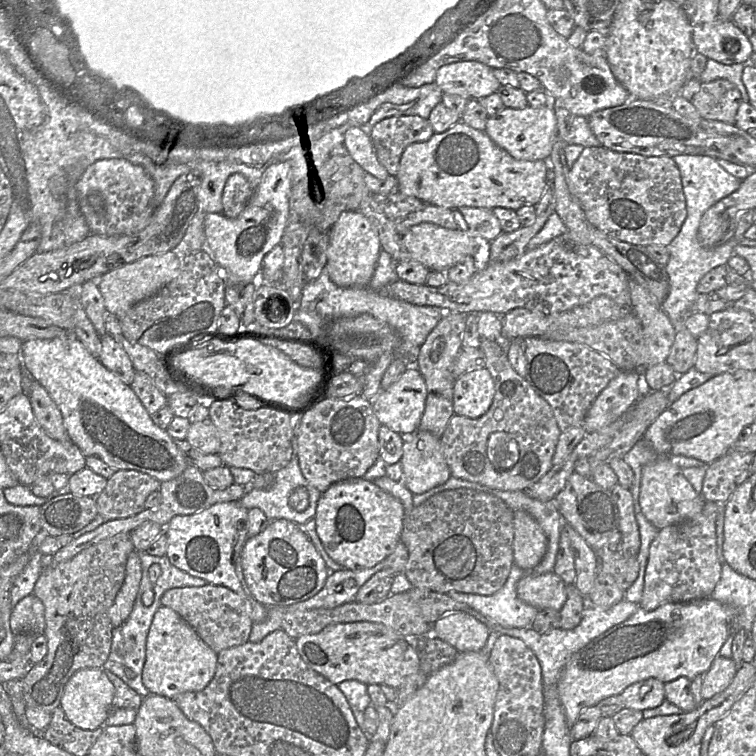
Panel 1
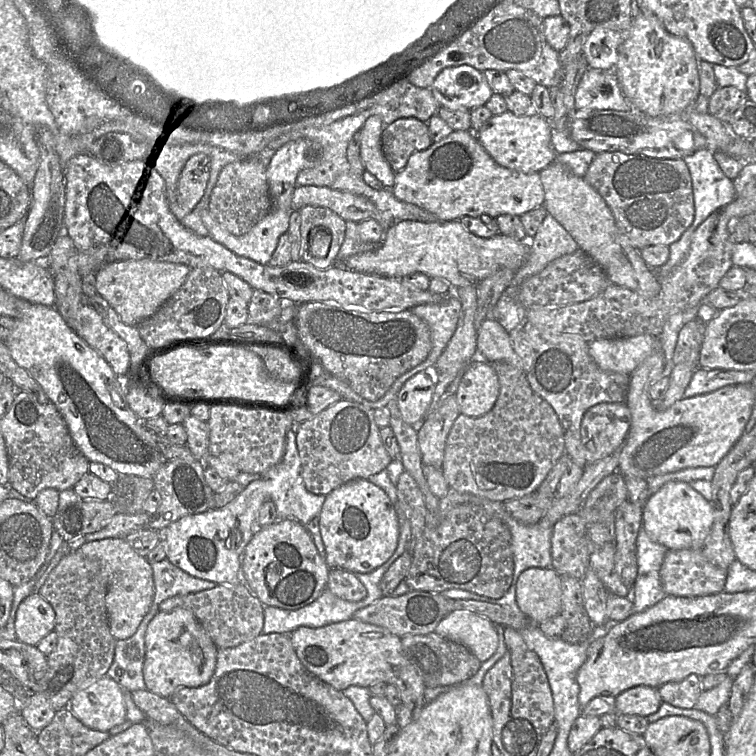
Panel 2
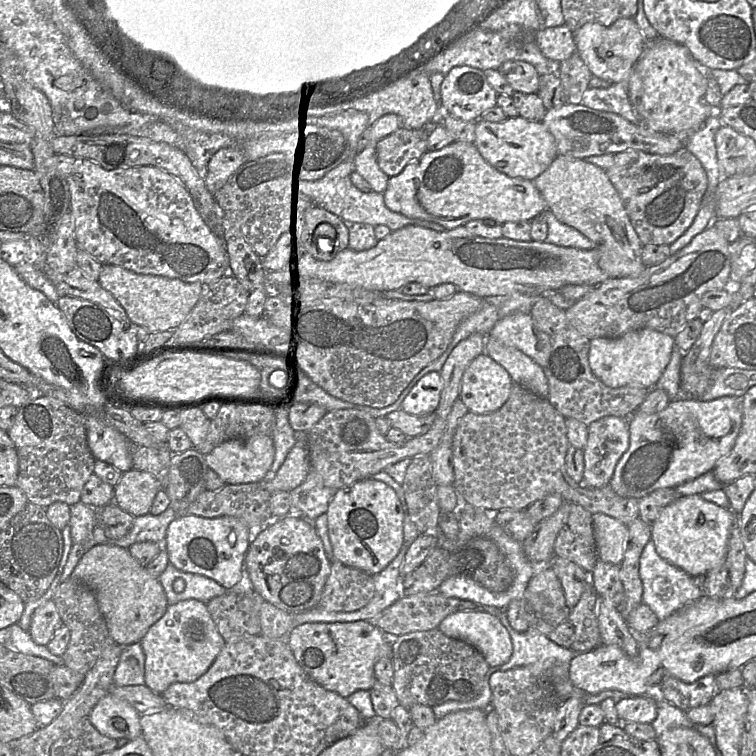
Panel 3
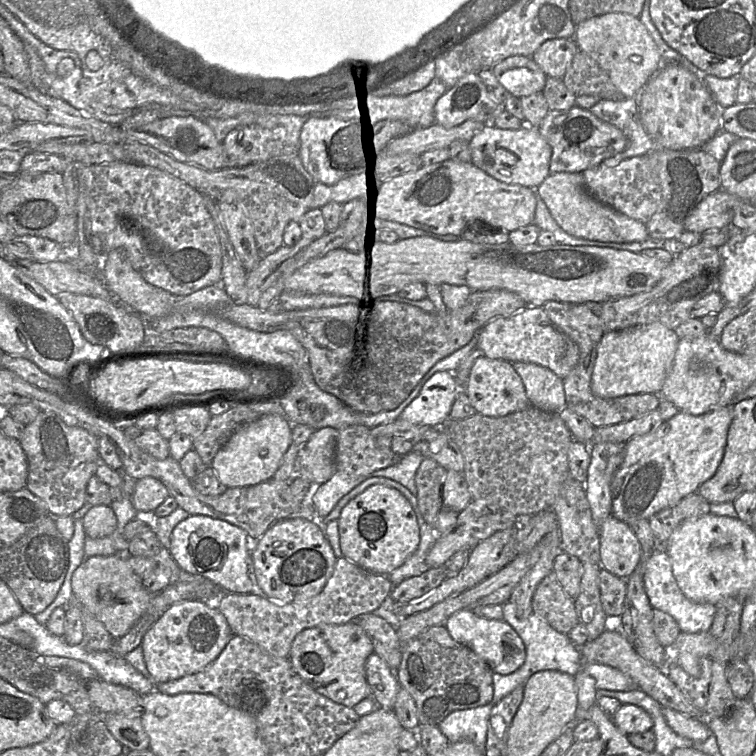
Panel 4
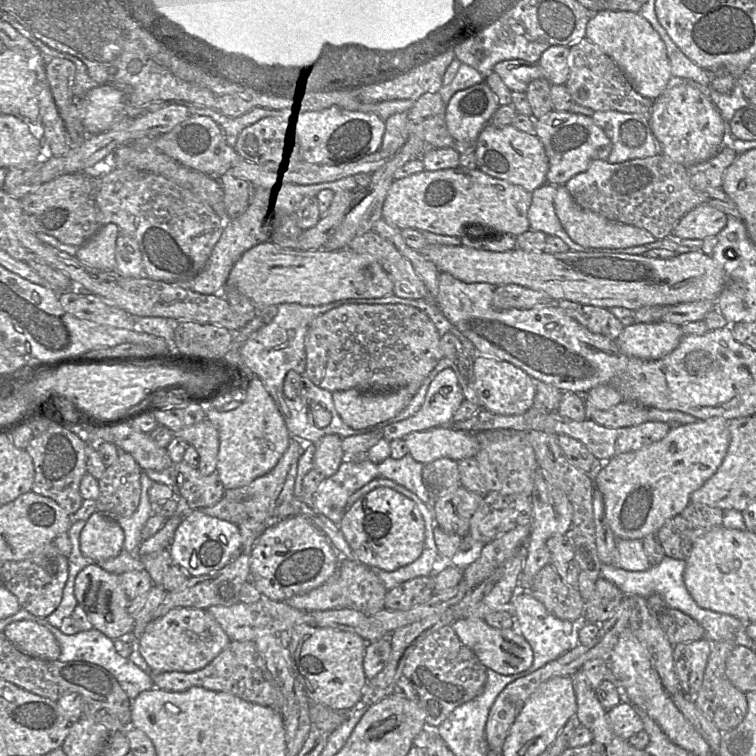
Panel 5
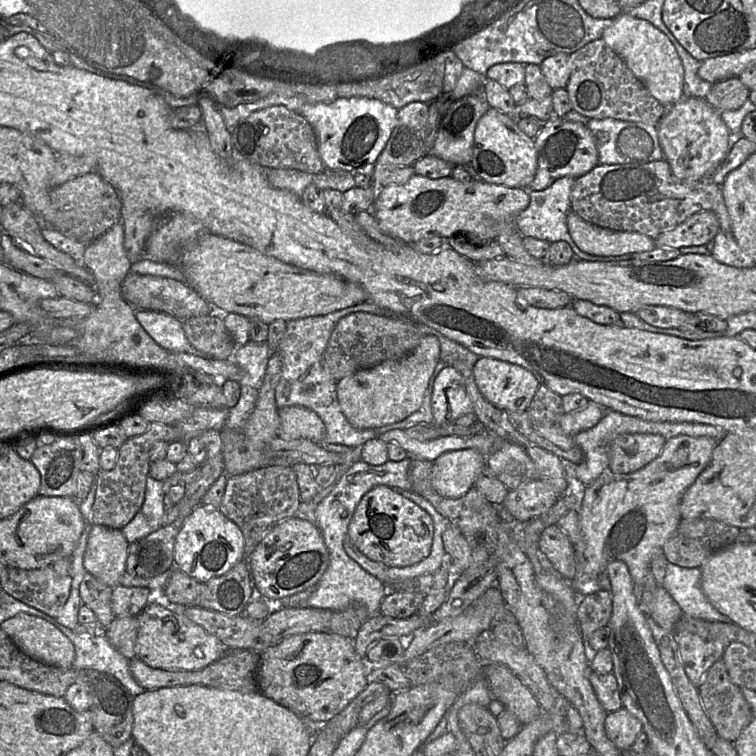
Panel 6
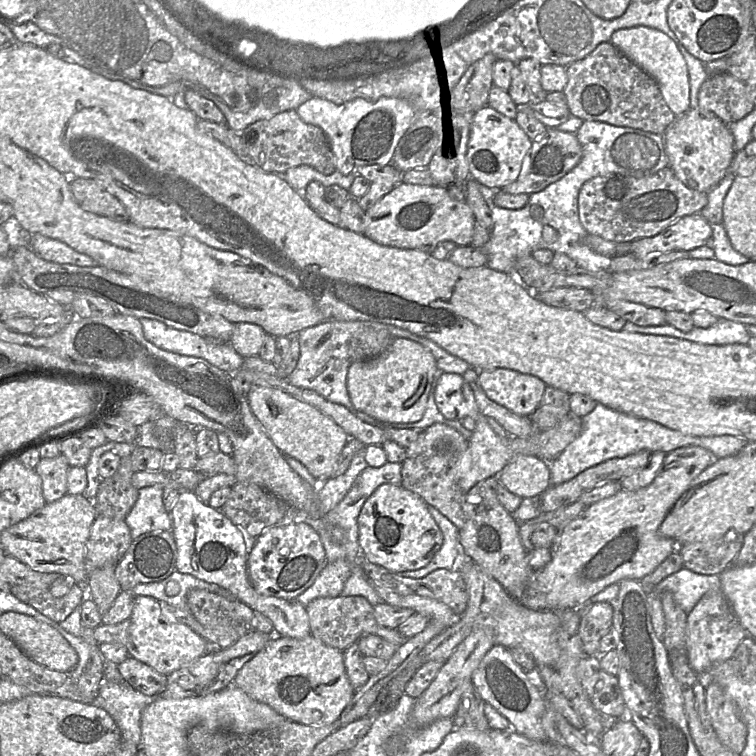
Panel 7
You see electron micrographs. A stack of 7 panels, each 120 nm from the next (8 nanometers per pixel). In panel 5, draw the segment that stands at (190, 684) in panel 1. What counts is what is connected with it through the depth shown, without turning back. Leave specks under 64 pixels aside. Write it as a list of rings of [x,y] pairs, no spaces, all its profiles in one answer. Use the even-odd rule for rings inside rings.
[[[178,607],[149,622],[136,641],[136,648],[147,663],[149,673],[193,672],[211,662],[230,641],[206,609]]]

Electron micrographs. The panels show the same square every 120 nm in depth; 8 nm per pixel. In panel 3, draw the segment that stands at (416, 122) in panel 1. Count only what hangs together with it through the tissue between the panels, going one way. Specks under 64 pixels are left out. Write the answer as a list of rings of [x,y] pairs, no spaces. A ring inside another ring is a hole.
[[[401,127],[379,140],[376,146],[377,162],[389,177],[402,172],[405,166],[420,158],[427,150],[429,131],[425,128]]]

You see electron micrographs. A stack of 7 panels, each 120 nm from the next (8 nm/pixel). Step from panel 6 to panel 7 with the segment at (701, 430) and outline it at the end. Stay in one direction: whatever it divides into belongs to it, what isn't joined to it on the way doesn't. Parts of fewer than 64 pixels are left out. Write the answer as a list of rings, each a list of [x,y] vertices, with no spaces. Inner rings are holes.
[[[598,403],[587,416],[582,418],[581,433],[559,456],[546,462],[550,462],[551,483],[557,485],[609,459],[624,458],[642,450],[651,453],[661,451],[667,454],[681,447],[698,446],[710,451],[715,459],[719,459],[736,455],[746,444],[745,440],[730,435],[690,436],[654,421],[631,416]]]

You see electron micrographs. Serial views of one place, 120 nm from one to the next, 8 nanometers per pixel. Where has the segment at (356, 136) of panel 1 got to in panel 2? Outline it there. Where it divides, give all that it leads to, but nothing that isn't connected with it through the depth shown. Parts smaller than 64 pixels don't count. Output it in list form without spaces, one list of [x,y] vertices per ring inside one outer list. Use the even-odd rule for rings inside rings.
[[[379,116],[369,117],[360,133],[360,158],[366,171],[375,176],[386,189],[394,185],[395,172],[384,157],[381,147],[383,122]]]

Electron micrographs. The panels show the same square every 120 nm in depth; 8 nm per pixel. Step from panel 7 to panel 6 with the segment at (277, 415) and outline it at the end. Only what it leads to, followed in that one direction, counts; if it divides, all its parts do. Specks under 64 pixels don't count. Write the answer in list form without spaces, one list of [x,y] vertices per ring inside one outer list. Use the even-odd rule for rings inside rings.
[[[286,406],[278,410],[279,436],[284,439],[307,439],[323,443],[326,427],[313,410],[303,406]]]

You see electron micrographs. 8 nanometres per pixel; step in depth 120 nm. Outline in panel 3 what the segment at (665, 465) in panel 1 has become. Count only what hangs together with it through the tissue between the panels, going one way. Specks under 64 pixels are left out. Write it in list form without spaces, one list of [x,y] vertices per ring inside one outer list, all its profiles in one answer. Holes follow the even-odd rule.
[[[700,495],[682,496],[663,508],[651,524],[651,540],[659,556],[668,563],[682,569],[691,577],[702,578],[724,560],[731,529],[737,517],[738,515],[735,515],[730,508],[706,501]]]

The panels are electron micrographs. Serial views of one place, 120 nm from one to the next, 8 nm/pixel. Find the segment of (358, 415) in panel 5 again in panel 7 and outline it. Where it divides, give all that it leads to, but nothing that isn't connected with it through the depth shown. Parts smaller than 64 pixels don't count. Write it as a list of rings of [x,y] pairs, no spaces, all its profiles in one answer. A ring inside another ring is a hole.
[[[394,338],[378,356],[352,361],[347,373],[347,390],[355,409],[381,421],[410,423],[421,419],[437,370],[429,349],[418,342]]]

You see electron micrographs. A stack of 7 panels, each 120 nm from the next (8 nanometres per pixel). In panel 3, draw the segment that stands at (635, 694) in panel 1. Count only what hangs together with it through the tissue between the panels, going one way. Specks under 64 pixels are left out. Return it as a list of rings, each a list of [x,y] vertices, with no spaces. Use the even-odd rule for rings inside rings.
[[[639,695],[622,698],[616,701],[615,708],[620,723],[651,724],[657,715],[656,696]]]

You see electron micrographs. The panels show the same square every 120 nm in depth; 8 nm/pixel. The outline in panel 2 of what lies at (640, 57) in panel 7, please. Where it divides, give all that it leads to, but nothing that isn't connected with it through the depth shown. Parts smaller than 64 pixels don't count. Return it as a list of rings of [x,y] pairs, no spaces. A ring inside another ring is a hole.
[[[594,29],[583,44],[589,68],[613,71],[625,33],[611,29]]]

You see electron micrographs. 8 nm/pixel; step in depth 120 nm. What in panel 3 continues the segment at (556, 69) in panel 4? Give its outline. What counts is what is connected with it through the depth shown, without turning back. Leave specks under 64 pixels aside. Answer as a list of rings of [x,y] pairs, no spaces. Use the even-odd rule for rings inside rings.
[[[566,24],[537,32],[536,42],[542,54],[553,63],[560,63],[576,53],[574,32]]]

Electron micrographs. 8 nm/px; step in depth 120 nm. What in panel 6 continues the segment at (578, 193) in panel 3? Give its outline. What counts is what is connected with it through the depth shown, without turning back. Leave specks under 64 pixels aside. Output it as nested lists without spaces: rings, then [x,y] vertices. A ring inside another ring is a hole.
[[[572,210],[567,215],[567,228],[578,248],[591,255],[619,256],[655,248],[654,239],[644,234],[602,228],[586,222]]]

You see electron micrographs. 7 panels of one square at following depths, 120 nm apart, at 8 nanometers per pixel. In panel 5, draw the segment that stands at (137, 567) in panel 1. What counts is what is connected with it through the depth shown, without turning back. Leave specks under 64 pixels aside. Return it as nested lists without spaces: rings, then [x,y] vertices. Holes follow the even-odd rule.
[[[89,564],[76,576],[74,594],[93,628],[111,639],[127,638],[131,635],[135,621],[127,611],[130,601],[122,588],[119,575],[102,569],[98,564]]]

